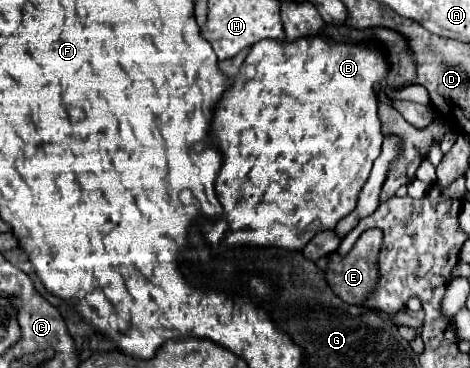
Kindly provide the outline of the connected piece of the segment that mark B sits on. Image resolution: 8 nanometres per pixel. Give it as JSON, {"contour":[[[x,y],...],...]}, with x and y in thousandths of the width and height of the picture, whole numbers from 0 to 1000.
{"contour":[[[679,95],[636,101],[628,111],[560,106],[534,128],[530,149],[521,155],[521,166],[513,177],[509,204],[496,209],[487,247],[466,274],[457,313],[453,313],[453,334],[449,334],[445,389],[466,399],[479,421],[479,438],[474,438],[474,454],[470,454],[466,486],[462,486],[462,530],[466,530],[466,546],[479,568],[474,595],[470,601],[436,601],[428,611],[440,658],[451,674],[451,693],[472,688],[483,674],[551,674],[568,671],[568,666],[636,682],[653,666],[653,655],[670,633],[691,628],[691,622],[709,622],[721,595],[730,595],[738,579],[747,579],[755,568],[760,535],[764,535],[764,524],[768,524],[768,514],[772,514],[772,503],[789,470],[794,438],[811,416],[811,389],[815,389],[811,329],[802,313],[806,269],[802,269],[798,231],[806,231],[811,220],[823,215],[823,155],[815,155],[815,133],[802,133],[802,128],[806,122],[781,122],[777,111],[772,111],[772,122],[755,122],[751,111],[721,122],[709,106],[687,106]]]}

